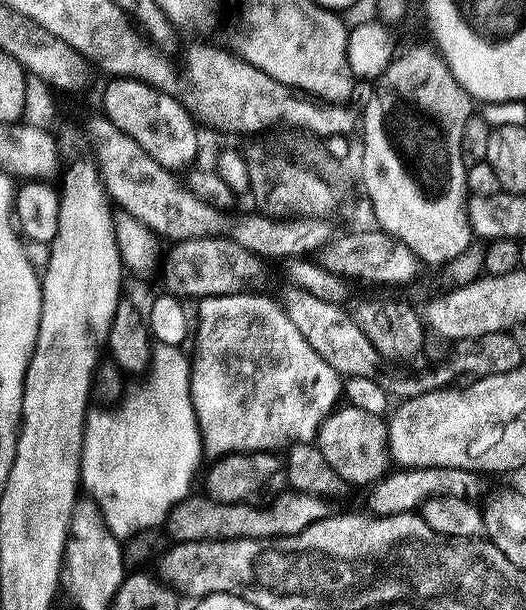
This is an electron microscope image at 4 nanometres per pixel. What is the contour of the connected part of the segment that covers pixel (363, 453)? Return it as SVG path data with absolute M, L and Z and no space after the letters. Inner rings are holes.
M350 406L336 407L330 416L325 417L323 425L319 427L317 446L321 454L325 454L325 462L329 462L329 466L333 466L333 470L337 470L337 474L341 474L341 478L345 478L351 486L355 484L374 485L388 475L393 464L388 421L383 416L365 414L365 410L357 410Z

